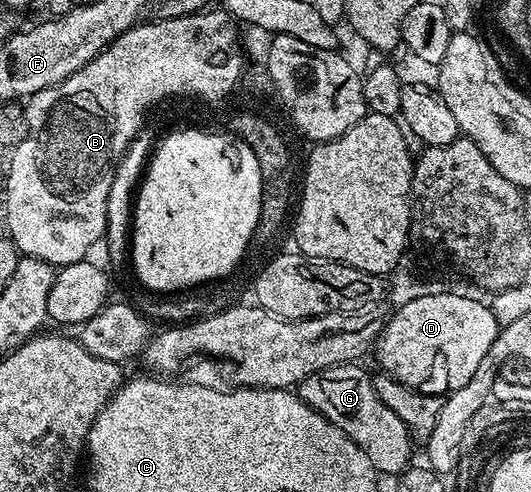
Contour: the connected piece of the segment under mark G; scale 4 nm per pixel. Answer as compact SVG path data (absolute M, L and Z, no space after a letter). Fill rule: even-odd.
M344 363L328 369L317 371L313 375L305 375L297 386L299 398L313 411L320 413L333 427L337 427L373 463L376 474L394 473L399 475L412 464L411 432L397 419L397 414L391 408L385 407L381 399L377 399L377 391L371 382L372 374L366 373L359 363Z

